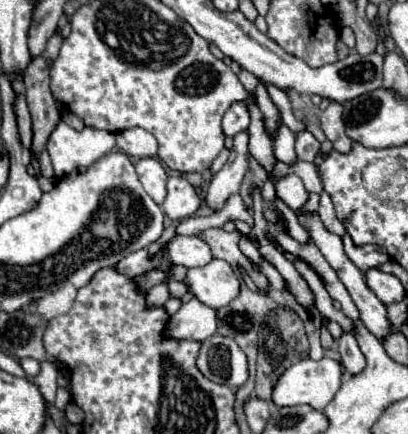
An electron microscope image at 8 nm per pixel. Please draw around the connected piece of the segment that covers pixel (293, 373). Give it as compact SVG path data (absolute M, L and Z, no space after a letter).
M307 358L289 366L273 386L273 404L275 406L301 406L309 404L315 410L323 410L341 386L341 364L333 358L323 358L319 362Z

